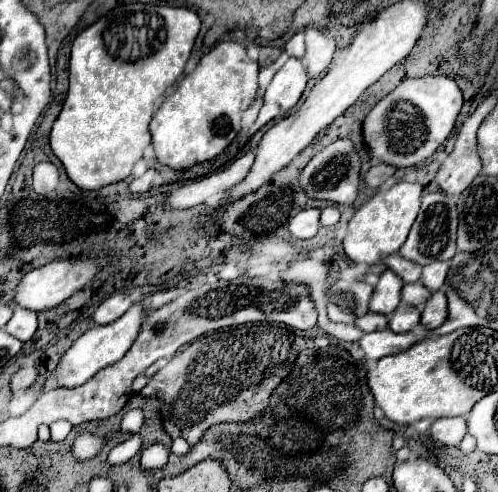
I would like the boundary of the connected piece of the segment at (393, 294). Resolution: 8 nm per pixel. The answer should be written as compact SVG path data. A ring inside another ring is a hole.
M384 270L380 274L378 284L374 286L374 292L372 292L368 308L372 312L388 316L392 310L396 310L396 306L400 302L400 288L402 288L402 284L404 282L392 270Z

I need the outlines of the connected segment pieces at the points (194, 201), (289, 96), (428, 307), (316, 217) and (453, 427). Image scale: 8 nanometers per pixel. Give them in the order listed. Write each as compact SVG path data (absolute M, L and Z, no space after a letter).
M248 152L242 158L238 158L236 162L232 162L230 166L224 166L222 170L218 170L214 174L208 174L200 180L194 180L190 184L182 186L180 190L170 192L164 198L164 206L168 206L170 210L186 210L186 208L204 204L204 202L220 196L222 192L226 192L240 180L244 180L252 162L254 162L254 152Z
M288 58L286 64L276 72L274 80L266 88L264 104L252 128L248 130L248 138L254 136L264 124L274 120L276 116L286 116L300 100L308 82L308 74L304 72L304 64L298 58Z
M442 290L434 292L428 302L424 304L424 310L422 310L422 318L420 318L420 324L426 328L426 330L432 330L432 328L438 328L446 316L448 316L448 308L446 308L446 296Z
M316 208L300 210L288 222L290 236L292 238L298 238L298 240L308 240L308 238L316 236L318 230L320 230L320 210L316 210Z
M466 416L440 418L430 428L432 440L442 446L458 446L464 434L466 434Z

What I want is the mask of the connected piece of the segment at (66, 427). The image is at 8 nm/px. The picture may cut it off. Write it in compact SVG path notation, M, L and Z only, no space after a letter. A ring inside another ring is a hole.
M60 420L60 422L54 422L54 424L50 426L52 440L56 440L56 442L64 440L64 438L70 434L70 430L72 430L72 424L68 424L68 422L64 422L64 420Z

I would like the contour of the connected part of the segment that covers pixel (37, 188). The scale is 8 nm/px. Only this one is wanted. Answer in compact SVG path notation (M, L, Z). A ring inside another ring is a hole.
M40 162L34 166L32 188L36 194L46 194L58 186L58 168L52 162Z

